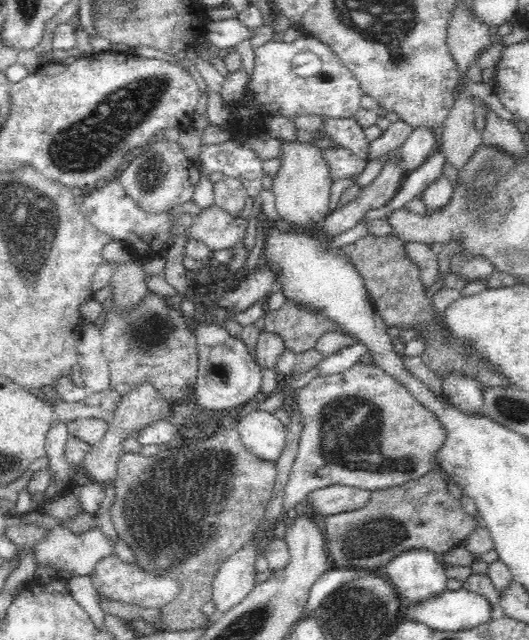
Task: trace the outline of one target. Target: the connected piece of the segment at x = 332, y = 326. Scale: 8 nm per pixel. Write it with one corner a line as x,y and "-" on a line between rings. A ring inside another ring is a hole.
285,300
278,310
266,311
263,317
265,330
283,338
285,348
296,353
314,348
318,338
326,332
337,331
342,333
341,328
337,326
337,322
328,320
325,316
321,316
319,312
313,312
305,306
299,306
299,304
291,302
291,300

